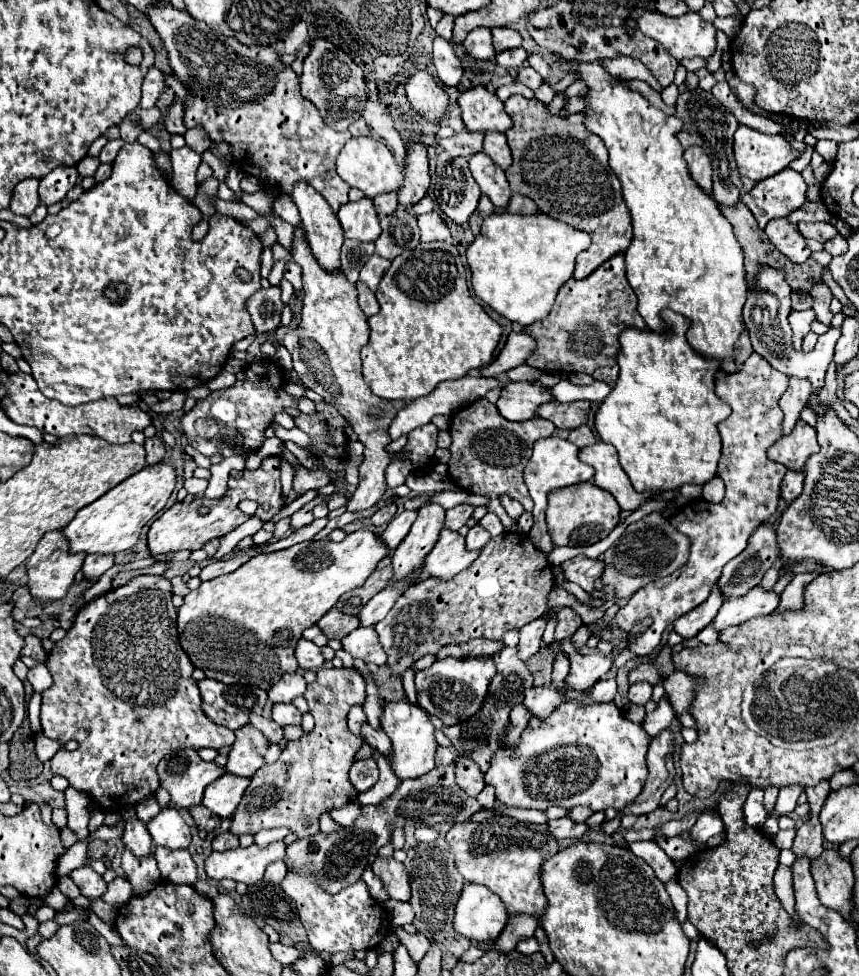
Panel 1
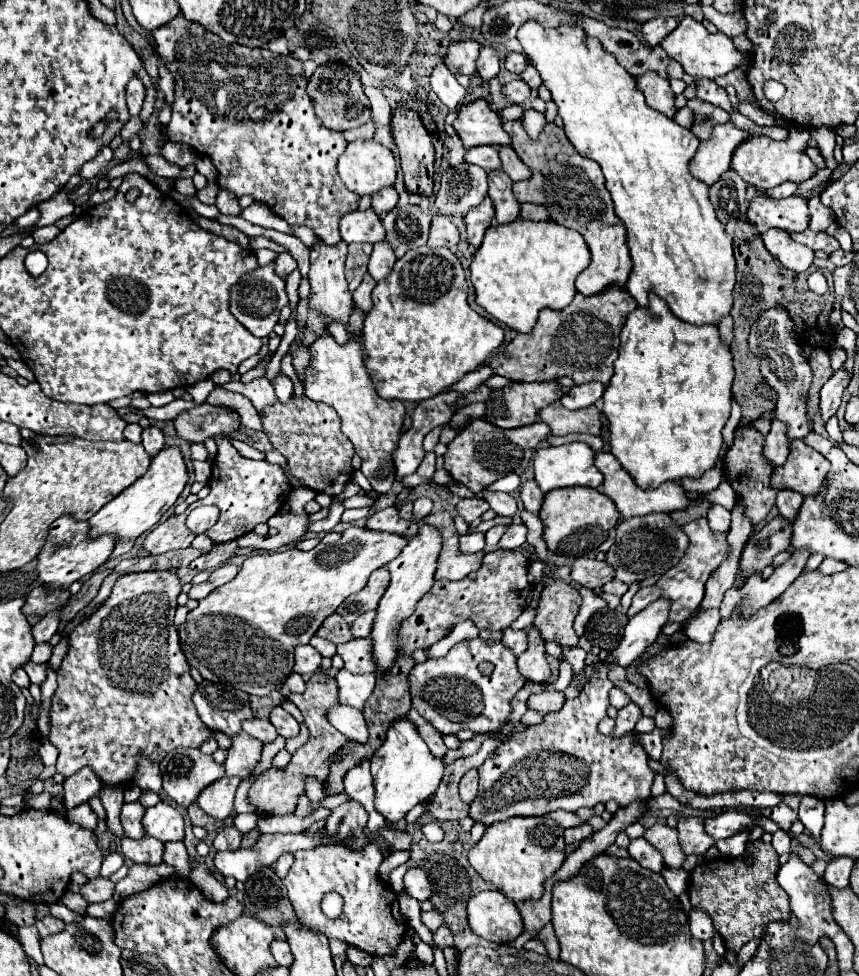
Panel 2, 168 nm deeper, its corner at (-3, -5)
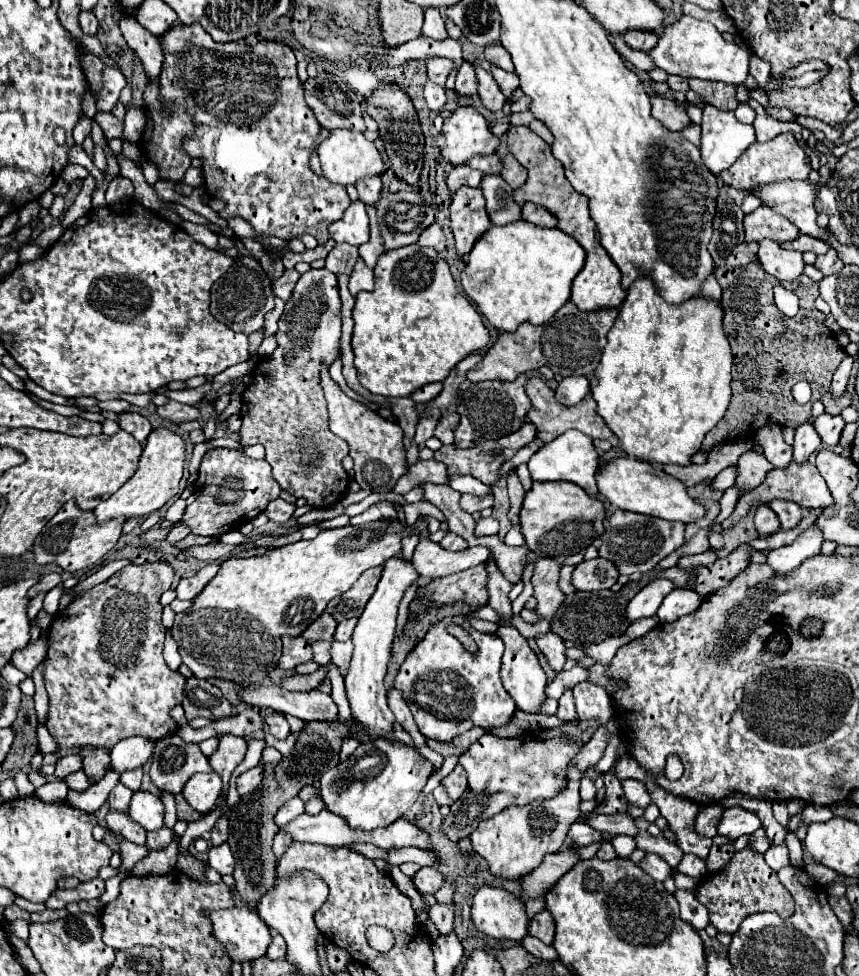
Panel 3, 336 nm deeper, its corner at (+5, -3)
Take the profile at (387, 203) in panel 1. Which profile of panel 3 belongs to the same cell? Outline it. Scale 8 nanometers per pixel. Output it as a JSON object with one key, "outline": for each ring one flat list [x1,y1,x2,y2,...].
{"outline":[[376,176,376,178,366,178,366,180,358,182,356,188,358,188,360,200,362,200,364,204,374,206,374,204,380,200,380,194,382,194,382,182,380,182,378,176]]}

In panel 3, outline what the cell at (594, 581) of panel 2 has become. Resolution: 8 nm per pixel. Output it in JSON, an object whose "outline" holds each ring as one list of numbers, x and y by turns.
{"outline":[[594,558,594,560,584,560,574,568,572,574,572,584,578,590,604,590,612,588,618,580,618,570,612,562,604,558]]}

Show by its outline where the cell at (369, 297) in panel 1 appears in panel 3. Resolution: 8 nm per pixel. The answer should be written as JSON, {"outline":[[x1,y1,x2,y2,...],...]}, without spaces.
{"outline":[[362,260,356,262,354,272,352,272,352,276,350,276,348,288,350,288,350,294,352,294,352,296,356,296,356,294,362,292,362,290,372,290,372,288,374,288,374,272,372,272]]}

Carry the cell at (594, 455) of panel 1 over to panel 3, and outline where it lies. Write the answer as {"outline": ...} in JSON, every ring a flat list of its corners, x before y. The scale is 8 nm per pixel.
{"outline":[[616,458,610,462,602,462,598,468,598,474,596,474,596,480,598,480,600,494,612,506,616,506,620,510,640,512,640,514,648,514,648,516,664,518,664,520,678,520,684,524,702,518,706,512,702,504,694,502,688,496,686,486,680,480,666,474,664,470,654,468,652,464,638,462,634,458]]}

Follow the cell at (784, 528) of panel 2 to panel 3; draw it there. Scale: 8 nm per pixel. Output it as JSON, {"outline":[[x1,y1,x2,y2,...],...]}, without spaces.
{"outline":[[760,504,760,506,758,506,754,522,756,522,756,530,758,530,758,534,760,534,762,538,772,536,772,534,778,532,778,528,780,528,780,520,778,520,778,516,770,510,768,504]]}

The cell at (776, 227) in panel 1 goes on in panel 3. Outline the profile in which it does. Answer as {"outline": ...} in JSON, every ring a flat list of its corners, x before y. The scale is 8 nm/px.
{"outline":[[770,238,760,240,758,260,768,270,768,274,776,276,778,280,796,280,804,270,804,260,800,252,784,250,778,242,772,242]]}

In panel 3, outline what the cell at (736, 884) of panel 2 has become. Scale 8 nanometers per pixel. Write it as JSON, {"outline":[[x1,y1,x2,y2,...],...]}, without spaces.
{"outline":[[752,846,736,852,726,868,708,874,696,888,696,900,710,912,710,924,724,934,736,934,742,920,756,912,776,912,782,918,794,914,794,900,790,892,780,884,776,872,764,862,764,856]]}

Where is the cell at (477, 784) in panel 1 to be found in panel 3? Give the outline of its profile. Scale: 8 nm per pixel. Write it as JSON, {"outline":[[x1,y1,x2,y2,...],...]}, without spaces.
{"outline":[[456,764,456,768,442,780,444,782,444,786,446,786,446,790,448,790,448,794,454,798,454,800,458,800,464,792,466,792,466,770,460,766,460,764]]}

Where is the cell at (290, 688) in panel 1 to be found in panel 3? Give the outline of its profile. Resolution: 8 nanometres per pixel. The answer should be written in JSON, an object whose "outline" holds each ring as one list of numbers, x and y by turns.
{"outline":[[320,666,320,670,316,670,314,674,308,674,308,676,302,676,302,674,286,676,286,678,282,678,280,688,288,690,288,692,308,692,324,680,326,672,328,672,328,666]]}

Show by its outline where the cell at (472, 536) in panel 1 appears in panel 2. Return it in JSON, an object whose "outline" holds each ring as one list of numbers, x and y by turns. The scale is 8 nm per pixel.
{"outline":[[474,532,474,534,460,536,460,550,464,554,474,554,474,552,480,552,482,548,484,548,484,534]]}

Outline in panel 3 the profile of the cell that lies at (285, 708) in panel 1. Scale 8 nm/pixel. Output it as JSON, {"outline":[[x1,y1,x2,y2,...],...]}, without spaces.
{"outline":[[280,712,266,714,266,724,268,724,268,732,278,740,284,740,290,734,290,726]]}

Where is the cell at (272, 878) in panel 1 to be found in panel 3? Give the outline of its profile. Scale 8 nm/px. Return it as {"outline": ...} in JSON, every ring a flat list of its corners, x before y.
{"outline":[[278,832,278,834,274,836,274,846,272,846,274,856,276,856,276,858,282,858,282,854,288,850,288,846,290,846,290,844,292,844,290,836,288,836,288,834,284,834,284,832]]}

